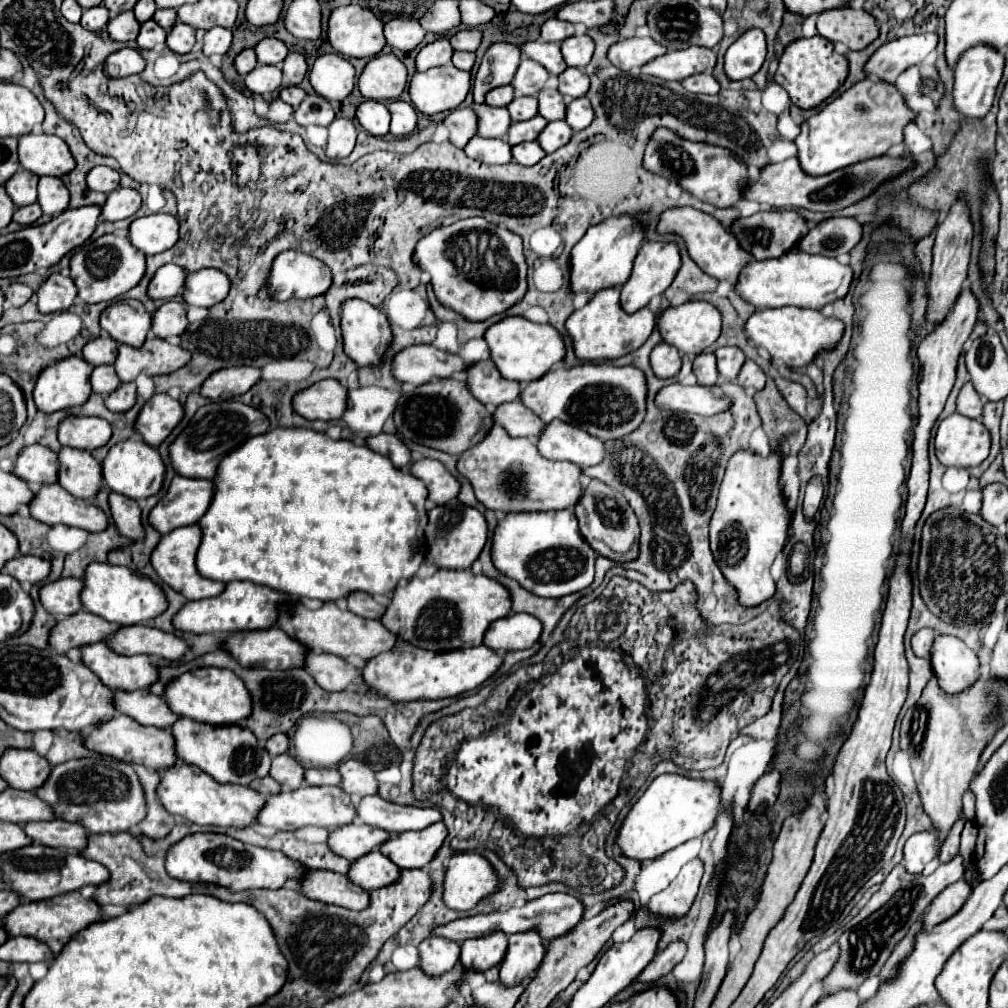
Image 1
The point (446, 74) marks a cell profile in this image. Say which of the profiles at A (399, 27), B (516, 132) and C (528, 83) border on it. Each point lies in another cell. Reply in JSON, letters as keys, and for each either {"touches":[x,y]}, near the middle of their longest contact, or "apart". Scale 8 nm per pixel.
{"A":"apart","B":"apart","C":"apart"}

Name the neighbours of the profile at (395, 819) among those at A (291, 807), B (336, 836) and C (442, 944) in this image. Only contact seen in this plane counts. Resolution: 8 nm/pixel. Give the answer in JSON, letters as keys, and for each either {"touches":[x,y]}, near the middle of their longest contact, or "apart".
{"A":{"touches":[355,812]},"B":{"touches":[373,826]},"C":"apart"}

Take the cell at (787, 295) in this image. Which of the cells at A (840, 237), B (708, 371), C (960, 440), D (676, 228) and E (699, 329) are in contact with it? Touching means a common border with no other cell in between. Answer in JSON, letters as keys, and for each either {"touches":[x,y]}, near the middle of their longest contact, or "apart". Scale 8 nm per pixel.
{"A":{"touches":[813,254]},"B":"apart","C":"apart","D":{"touches":[740,269]},"E":"apart"}

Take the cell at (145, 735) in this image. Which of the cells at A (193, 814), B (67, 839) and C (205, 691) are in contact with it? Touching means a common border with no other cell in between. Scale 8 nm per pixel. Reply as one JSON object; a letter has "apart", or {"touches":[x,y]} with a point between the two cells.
{"A":{"touches":[169,766]},"B":"apart","C":"apart"}

